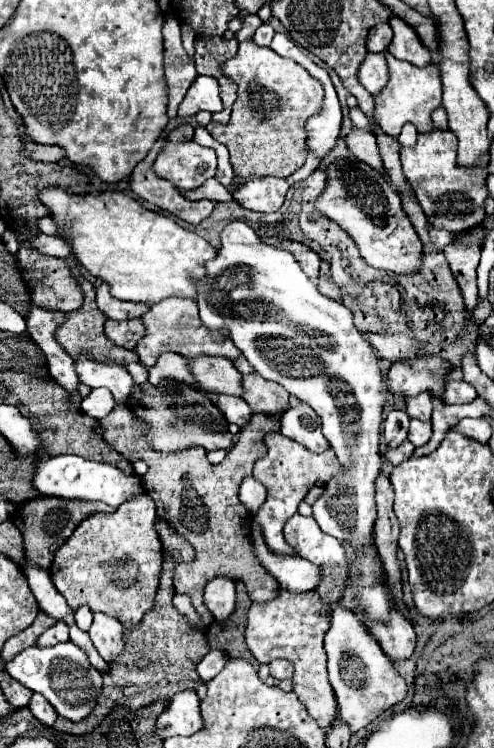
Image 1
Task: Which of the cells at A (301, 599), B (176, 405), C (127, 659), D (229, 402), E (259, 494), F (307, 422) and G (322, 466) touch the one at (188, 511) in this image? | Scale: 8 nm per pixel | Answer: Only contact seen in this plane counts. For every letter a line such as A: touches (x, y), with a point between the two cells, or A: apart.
A: touches (268, 599)
B: touches (150, 445)
C: touches (173, 578)
D: touches (247, 421)
E: touches (240, 499)
F: touches (279, 422)
G: touches (263, 445)

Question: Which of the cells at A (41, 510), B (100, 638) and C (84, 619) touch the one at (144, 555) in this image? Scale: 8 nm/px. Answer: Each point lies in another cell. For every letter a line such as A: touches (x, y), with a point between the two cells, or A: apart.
A: touches (75, 528)
B: touches (111, 616)
C: touches (86, 606)

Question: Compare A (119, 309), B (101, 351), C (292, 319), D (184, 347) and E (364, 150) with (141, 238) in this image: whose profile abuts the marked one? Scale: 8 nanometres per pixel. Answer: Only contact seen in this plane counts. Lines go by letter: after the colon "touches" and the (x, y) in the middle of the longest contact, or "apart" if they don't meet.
A: touches (119, 298)
B: touches (76, 258)
C: touches (206, 273)
D: touches (173, 296)
E: apart

